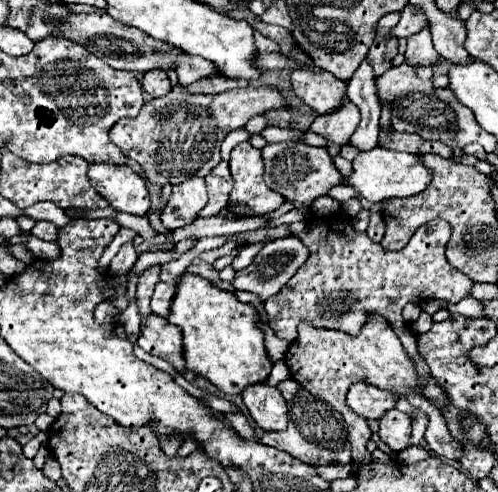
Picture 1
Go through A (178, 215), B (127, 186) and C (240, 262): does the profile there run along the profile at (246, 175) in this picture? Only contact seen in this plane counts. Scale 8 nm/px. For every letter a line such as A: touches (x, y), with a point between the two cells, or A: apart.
A: apart
B: apart
C: apart

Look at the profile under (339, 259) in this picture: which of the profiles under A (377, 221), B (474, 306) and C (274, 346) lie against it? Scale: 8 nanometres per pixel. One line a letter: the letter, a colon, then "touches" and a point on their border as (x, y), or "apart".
A: touches (371, 238)
B: touches (457, 301)
C: touches (277, 335)

